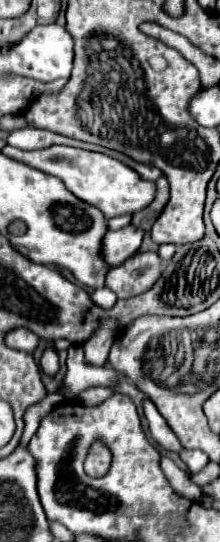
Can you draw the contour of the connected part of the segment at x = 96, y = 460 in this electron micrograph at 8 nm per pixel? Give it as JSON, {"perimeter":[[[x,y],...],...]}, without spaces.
{"perimeter":[[[95,442],[85,460],[85,470],[89,476],[101,476],[101,472],[107,472],[107,468],[109,462],[105,462],[105,446],[101,442]]]}

